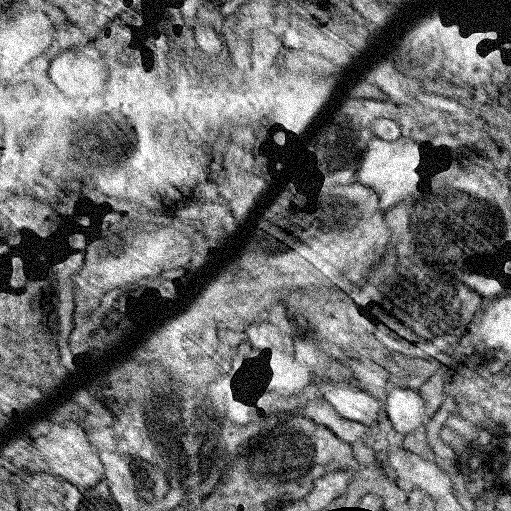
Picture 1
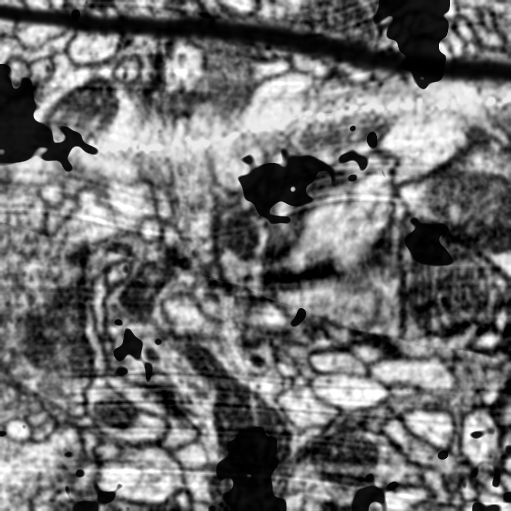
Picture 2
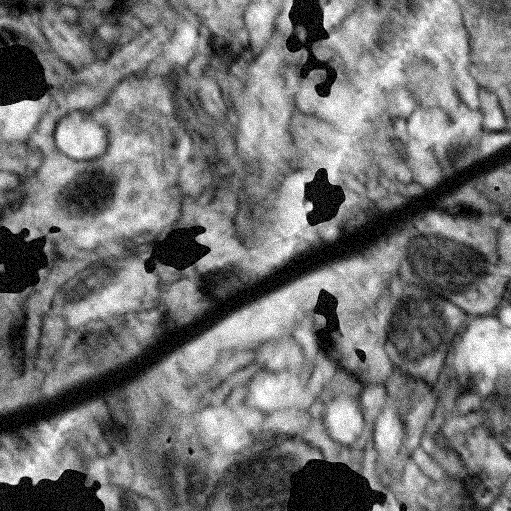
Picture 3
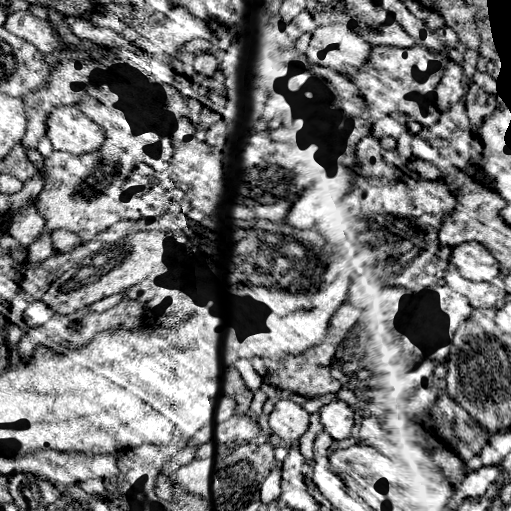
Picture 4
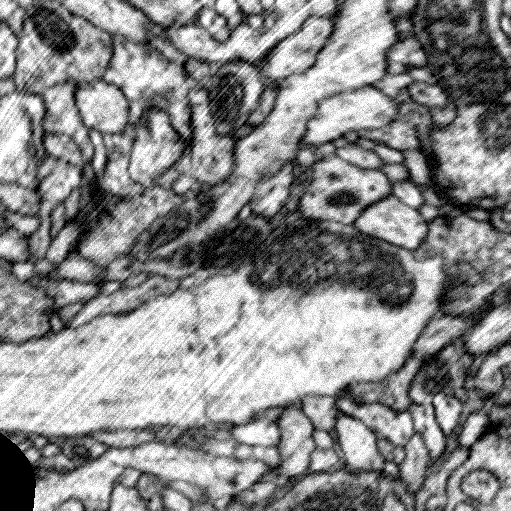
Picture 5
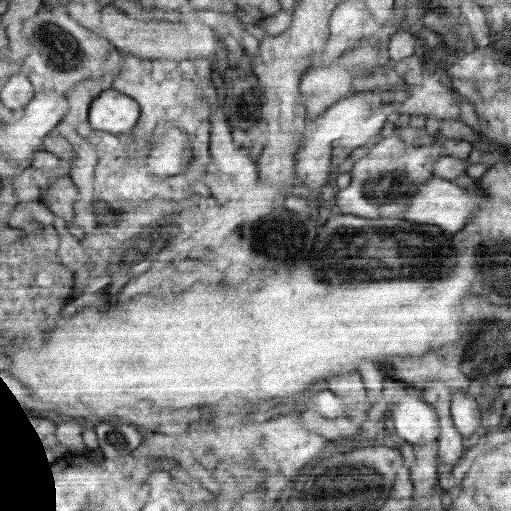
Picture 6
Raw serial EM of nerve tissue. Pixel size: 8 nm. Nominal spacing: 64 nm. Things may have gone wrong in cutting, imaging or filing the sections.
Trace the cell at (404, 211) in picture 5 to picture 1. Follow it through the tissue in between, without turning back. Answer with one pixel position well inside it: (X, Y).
(397, 170)

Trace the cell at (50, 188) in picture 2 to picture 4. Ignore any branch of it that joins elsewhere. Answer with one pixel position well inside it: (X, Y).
(40, 251)

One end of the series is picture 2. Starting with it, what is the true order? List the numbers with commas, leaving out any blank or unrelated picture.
2, 1, 3, 4, 6, 5

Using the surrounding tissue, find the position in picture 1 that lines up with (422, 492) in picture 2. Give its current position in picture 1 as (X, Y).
(358, 471)

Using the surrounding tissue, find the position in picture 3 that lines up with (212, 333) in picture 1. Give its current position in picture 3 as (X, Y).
(214, 353)

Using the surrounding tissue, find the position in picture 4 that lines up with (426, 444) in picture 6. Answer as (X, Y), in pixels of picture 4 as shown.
(294, 436)

